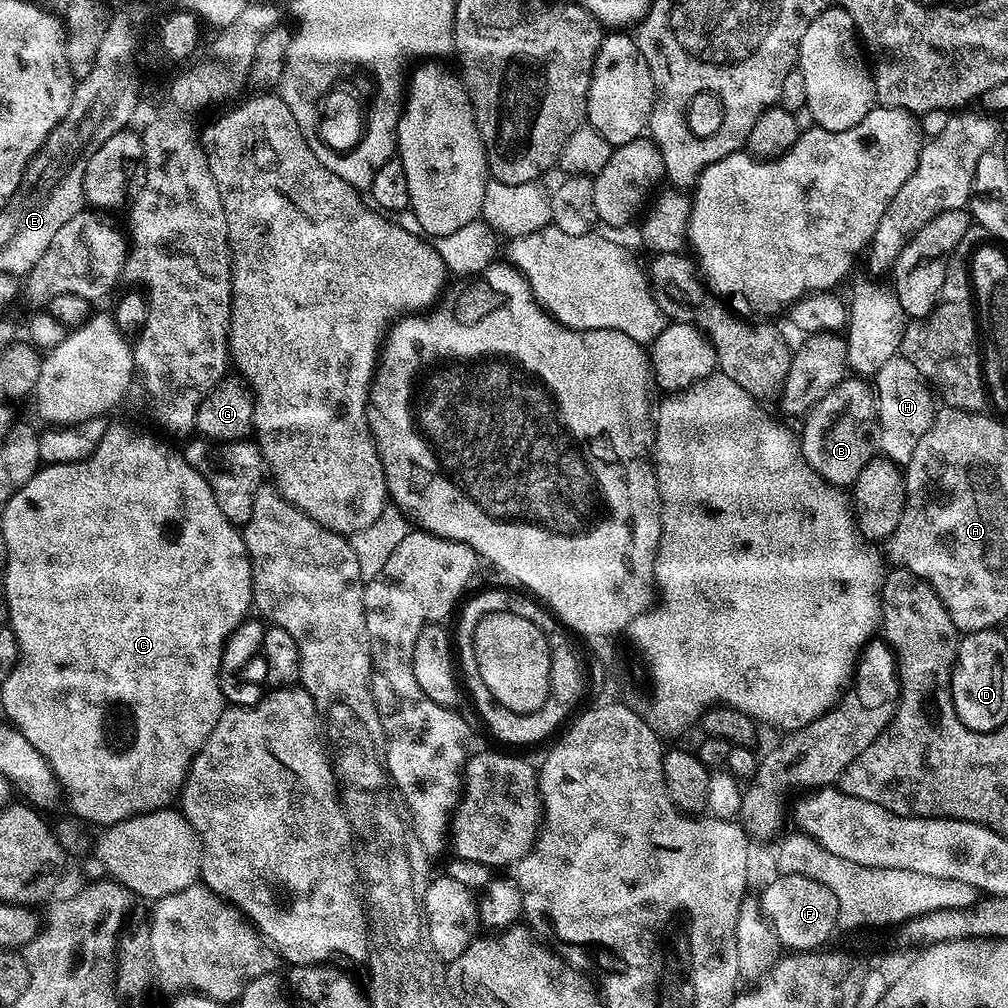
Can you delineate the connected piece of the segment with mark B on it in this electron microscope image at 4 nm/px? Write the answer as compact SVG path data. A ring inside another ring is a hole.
M845 378L815 404L803 417L804 429L799 429L800 449L806 462L824 481L841 490L851 489L862 474L862 466L878 452L876 394L873 385L864 378Z

